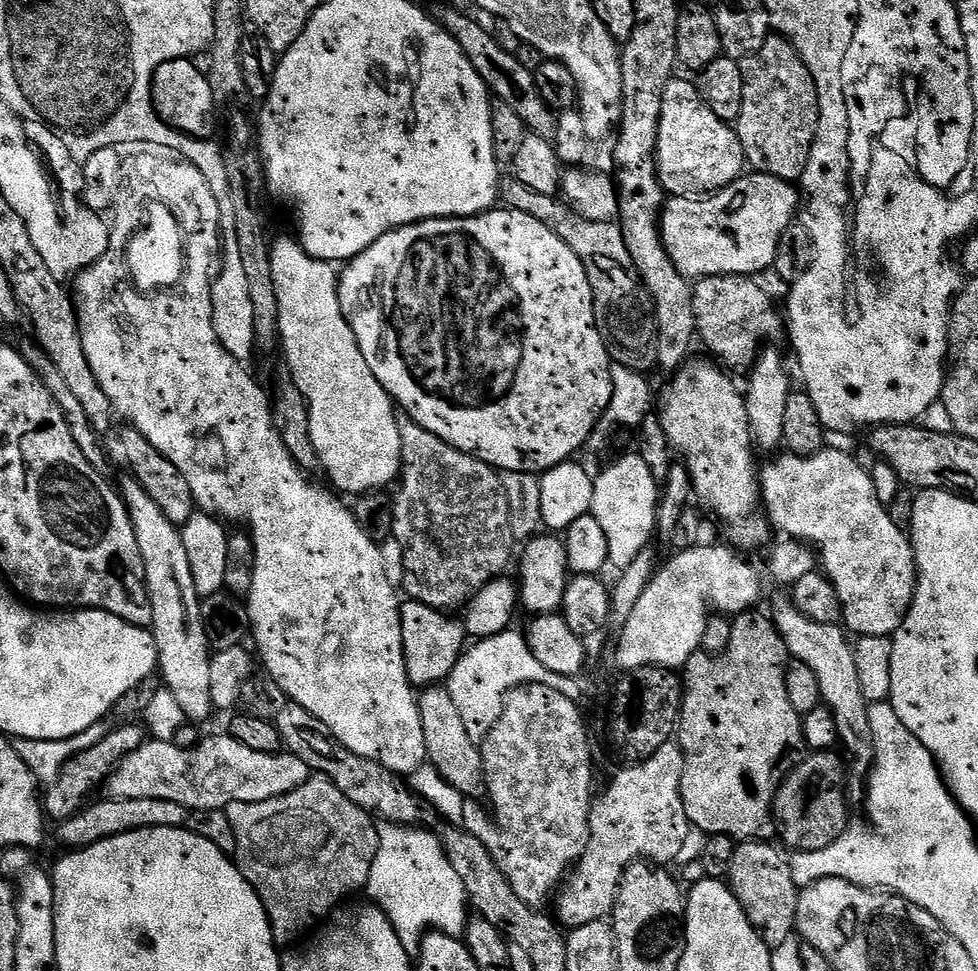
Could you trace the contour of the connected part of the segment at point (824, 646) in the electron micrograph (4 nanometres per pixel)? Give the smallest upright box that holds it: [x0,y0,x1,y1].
[774,603,873,761]

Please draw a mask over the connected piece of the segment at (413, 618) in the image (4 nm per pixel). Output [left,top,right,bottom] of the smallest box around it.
[400,600,466,688]

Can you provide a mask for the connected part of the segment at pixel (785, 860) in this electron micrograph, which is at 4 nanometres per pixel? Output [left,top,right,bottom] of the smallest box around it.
[726,838,798,949]

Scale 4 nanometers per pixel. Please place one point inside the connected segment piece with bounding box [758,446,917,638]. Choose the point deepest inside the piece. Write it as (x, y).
(827, 496)

